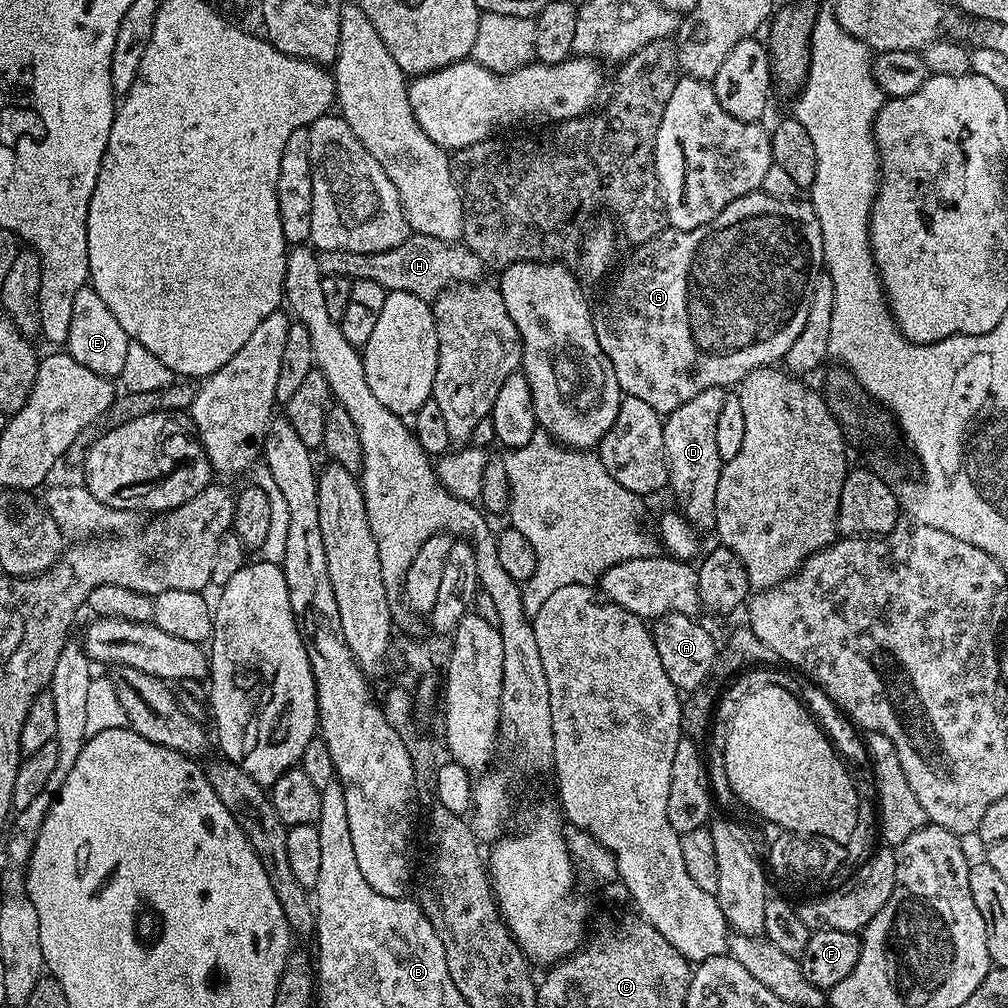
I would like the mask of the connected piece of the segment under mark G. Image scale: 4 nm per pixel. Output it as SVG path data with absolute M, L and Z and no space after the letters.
M762 191L752 192L749 196L743 196L734 202L730 202L730 206L726 206L726 210L722 210L722 214L718 214L718 218L714 218L694 230L678 230L677 228L669 226L665 228L662 234L658 234L650 242L639 245L633 252L636 253L629 258L628 265L621 270L620 277L613 282L612 289L604 296L604 301L602 301L600 305L595 305L595 307L592 308L592 325L594 326L594 334L598 334L598 346L602 346L602 354L606 354L610 366L614 366L614 378L618 378L618 386L620 387L621 393L623 393L624 396L642 398L642 402L647 402L655 412L661 414L673 412L678 406L682 406L682 402L690 402L690 398L694 398L694 394L698 394L702 390L710 390L711 388L727 389L729 387L728 384L732 384L732 386L739 385L744 375L750 370L772 366L777 362L783 361L784 355L790 350L790 346L794 346L794 338L798 338L798 334L802 334L802 326L806 326L806 313L810 311L810 298L814 294L814 282L822 274L822 265L824 262L822 226L818 226L818 214L813 210L811 203L804 198L794 200L770 198Z

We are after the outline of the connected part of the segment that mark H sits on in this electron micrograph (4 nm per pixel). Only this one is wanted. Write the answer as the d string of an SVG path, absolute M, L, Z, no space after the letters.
M409 235L398 246L381 252L358 254L354 250L326 250L317 255L320 271L326 276L344 276L346 279L378 282L384 291L405 292L418 298L434 302L443 292L457 284L471 284L479 281L484 265L462 242L449 242L429 236Z

